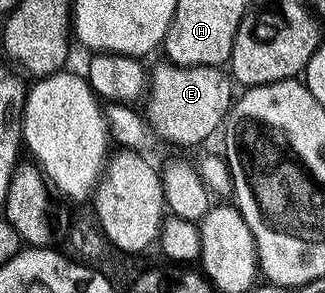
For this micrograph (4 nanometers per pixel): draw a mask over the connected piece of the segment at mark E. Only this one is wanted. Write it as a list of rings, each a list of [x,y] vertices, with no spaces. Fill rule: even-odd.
[[[161,63],[148,73],[144,98],[144,116],[155,138],[174,145],[198,145],[223,128],[232,104],[232,81],[221,68],[213,65],[171,65]]]

